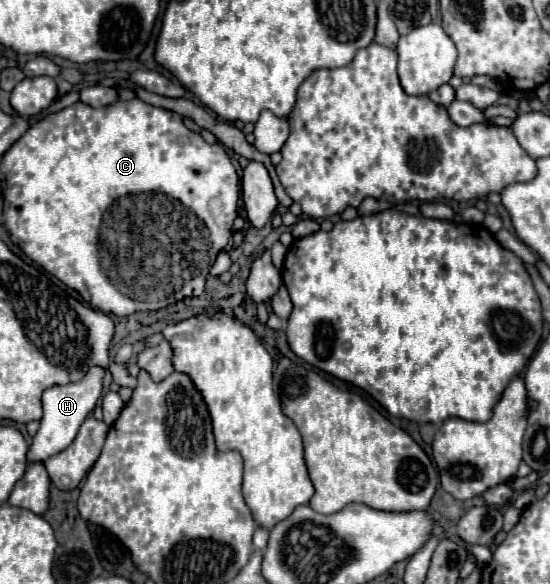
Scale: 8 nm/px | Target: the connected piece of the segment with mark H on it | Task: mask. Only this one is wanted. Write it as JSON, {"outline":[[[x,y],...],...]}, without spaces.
{"outline":[[[90,368],[90,372],[80,382],[66,384],[66,386],[52,386],[42,394],[44,416],[42,416],[40,428],[38,428],[38,432],[32,438],[32,444],[28,448],[28,464],[34,464],[34,462],[44,464],[48,458],[56,456],[58,452],[66,450],[72,444],[72,440],[78,434],[78,428],[92,414],[92,410],[100,398],[102,378],[104,378],[102,368]]]}

